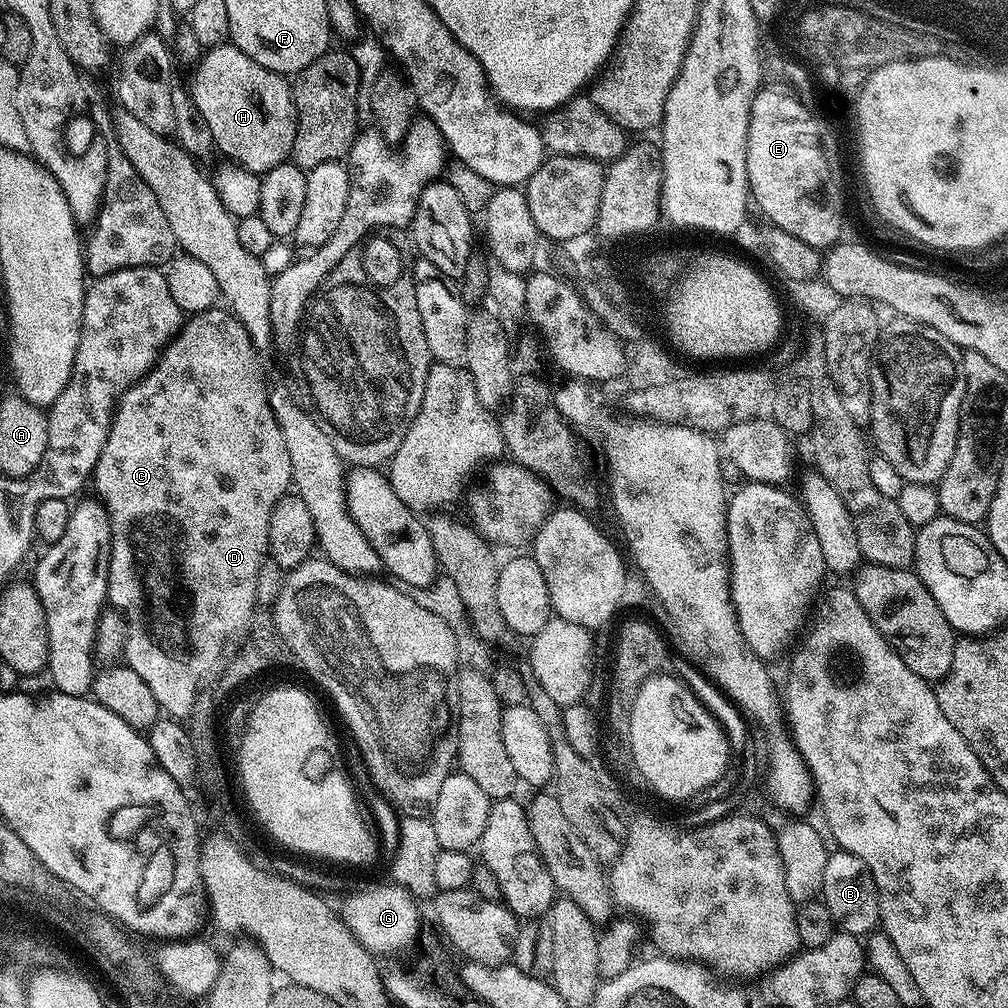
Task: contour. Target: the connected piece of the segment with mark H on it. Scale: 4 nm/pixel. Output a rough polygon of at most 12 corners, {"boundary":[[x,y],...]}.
{"boundary":[[207,49],[190,91],[214,148],[263,174],[292,155],[281,73]]}

